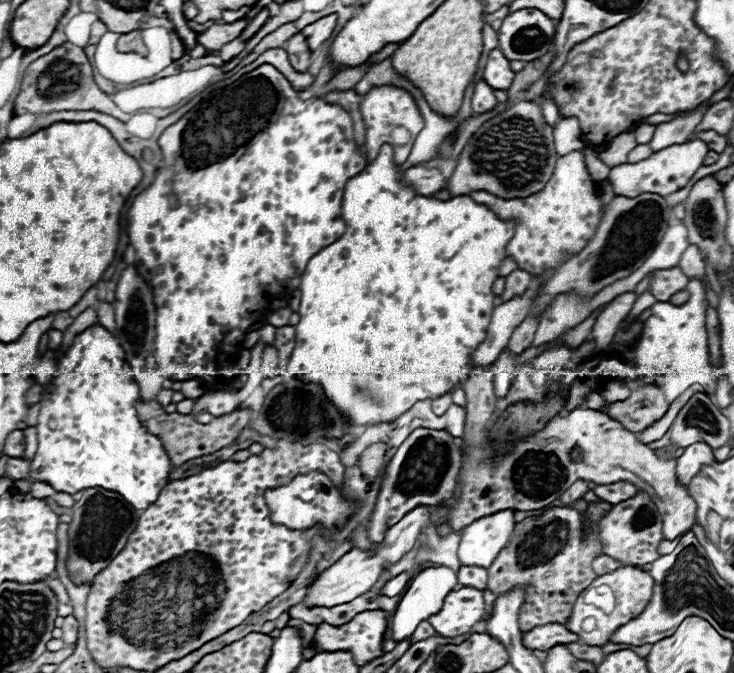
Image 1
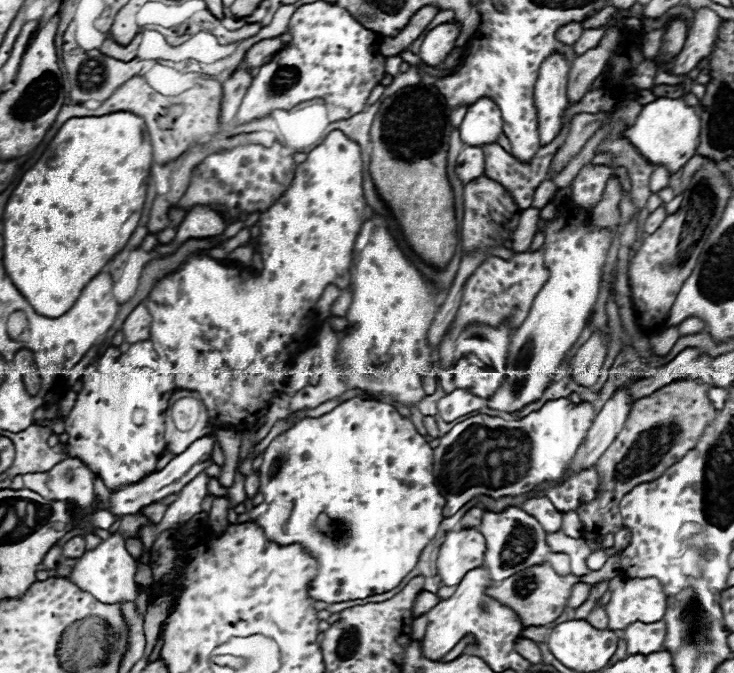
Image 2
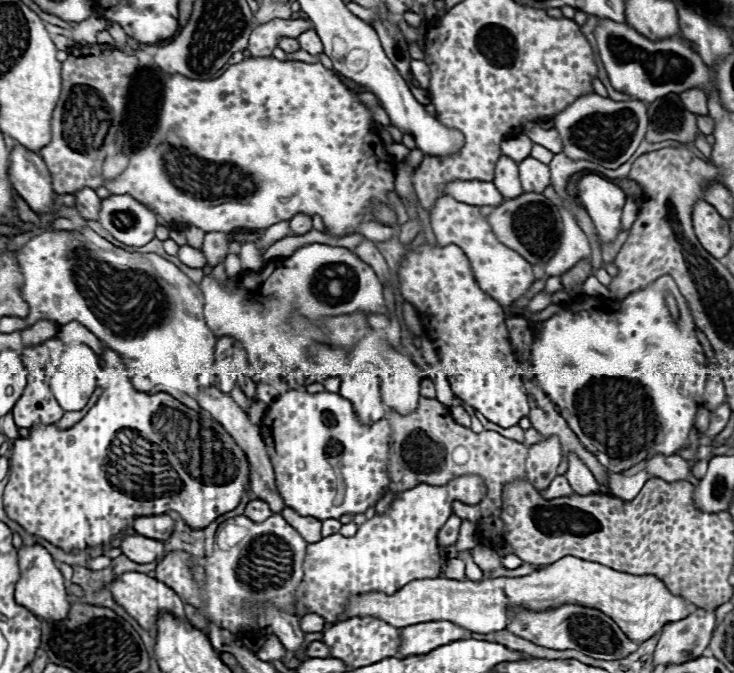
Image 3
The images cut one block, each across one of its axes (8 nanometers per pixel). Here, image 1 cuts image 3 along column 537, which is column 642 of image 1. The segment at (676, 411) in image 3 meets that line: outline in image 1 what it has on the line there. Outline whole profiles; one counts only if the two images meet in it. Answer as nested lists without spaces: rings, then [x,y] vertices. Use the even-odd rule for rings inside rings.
[[[690,280],[690,300],[682,306],[670,302],[656,302],[650,318],[644,322],[642,338],[636,348],[636,370],[644,382],[652,382],[658,374],[664,380],[668,402],[676,400],[690,384],[708,384],[712,376],[708,334],[706,334],[706,294],[700,280]]]

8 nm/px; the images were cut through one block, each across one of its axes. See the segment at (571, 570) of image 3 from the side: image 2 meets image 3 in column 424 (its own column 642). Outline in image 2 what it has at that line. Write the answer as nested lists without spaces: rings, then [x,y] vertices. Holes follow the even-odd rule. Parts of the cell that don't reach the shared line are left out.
[[[614,578],[610,582],[610,602],[606,604],[608,628],[624,630],[632,622],[658,622],[666,612],[666,594],[656,578]]]

